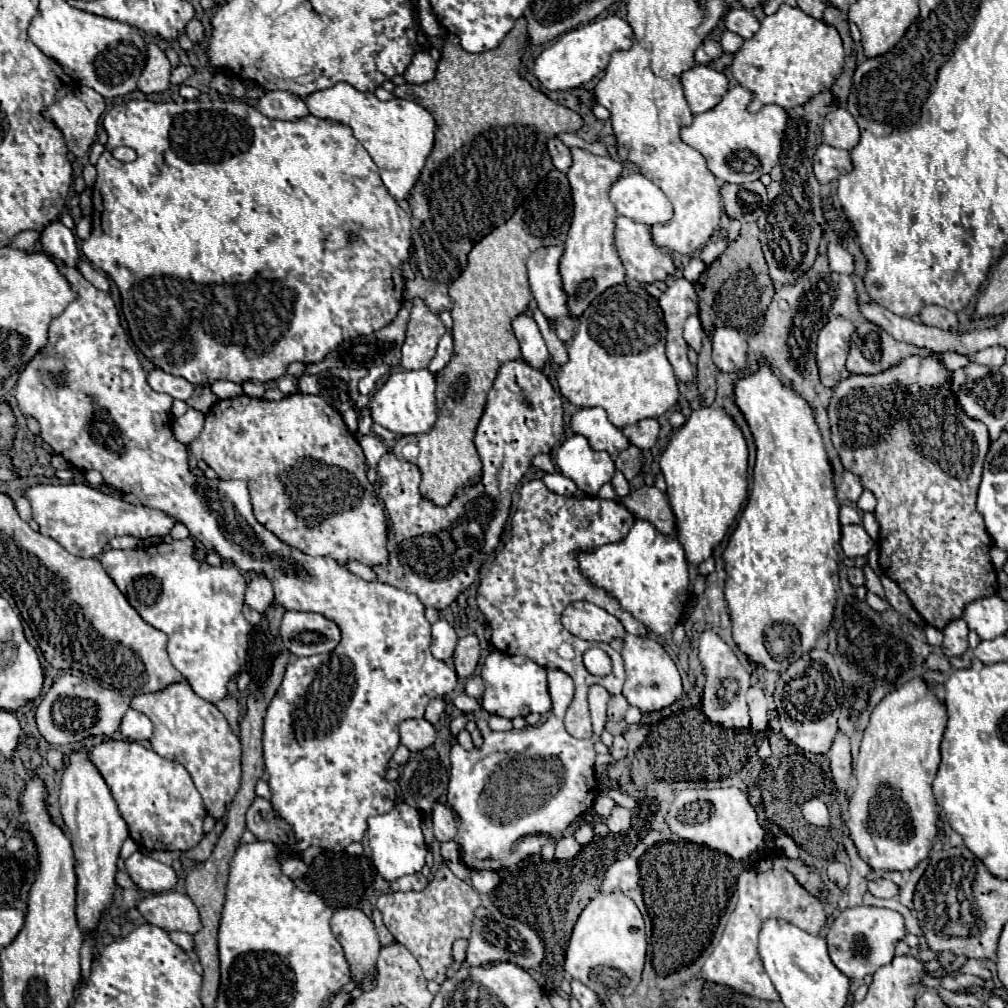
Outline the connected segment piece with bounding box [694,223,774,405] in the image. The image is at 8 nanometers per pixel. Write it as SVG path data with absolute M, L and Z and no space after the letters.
M744 223L740 229L740 235L736 241L728 243L730 251L724 251L696 281L696 293L700 303L700 319L702 327L706 331L706 337L702 339L702 351L698 353L698 389L704 395L704 403L712 405L716 395L716 365L712 363L710 351L712 351L712 329L720 325L728 325L732 329L738 329L742 335L754 335L760 331L760 325L764 323L764 313L772 301L774 285L768 277L768 265L764 261L760 241L758 241L758 225L756 223Z

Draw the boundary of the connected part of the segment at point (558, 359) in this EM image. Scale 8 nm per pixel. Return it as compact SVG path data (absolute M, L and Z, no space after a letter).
M538 307L532 311L532 315L534 315L534 321L536 321L538 327L540 327L542 337L546 339L546 347L548 347L548 351L550 351L550 355L552 355L552 361L554 361L556 365L564 365L564 363L568 361L568 353L566 353L564 343L562 343L562 341L556 337L556 333L550 329L548 319L542 317L542 311L540 311Z

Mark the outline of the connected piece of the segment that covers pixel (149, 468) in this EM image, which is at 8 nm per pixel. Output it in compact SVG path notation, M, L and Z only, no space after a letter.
M54 259L54 263L58 265L58 269L64 273L64 277L72 283L72 287L76 289L78 293L78 299L72 301L64 313L60 317L56 317L52 323L50 323L50 343L42 353L38 353L30 363L28 367L24 369L24 373L20 375L18 379L18 385L16 385L16 399L18 399L18 405L20 405L20 411L24 417L36 417L38 423L40 423L40 437L54 449L54 453L62 455L68 463L72 463L74 467L78 469L96 469L102 473L104 477L104 483L108 487L114 487L116 491L124 491L124 493L134 493L146 507L154 507L154 509L160 509L164 513L168 513L170 517L178 519L180 523L184 523L190 531L192 537L196 537L206 549L212 549L216 551L222 559L226 561L232 561L240 571L254 571L254 573L264 573L266 579L274 585L274 595L276 595L276 601L284 607L284 609L290 609L290 611L314 611L314 613L320 613L328 619L332 619L340 631L342 631L342 639L340 639L340 645L332 651L332 653L324 653L324 655L312 655L312 657L296 657L288 663L286 667L286 673L284 673L284 679L282 679L282 685L280 689L276 691L274 699L270 701L268 705L268 713L264 717L264 763L266 763L266 771L270 775L268 779L268 785L270 785L270 791L272 791L272 805L276 809L276 813L286 819L292 827L294 827L294 835L296 835L296 845L294 845L294 855L300 857L300 853L312 845L316 847L324 847L324 849L334 849L334 851L342 851L346 845L354 843L354 841L362 841L366 829L368 829L368 817L372 815L380 815L380 813L388 813L388 809L394 807L394 801L396 801L396 793L394 793L394 787L386 781L386 763L392 759L396 747L400 745L400 735L398 735L398 725L400 721L404 719L420 719L424 717L424 709L428 705L430 699L436 699L436 697L444 697L448 695L454 687L456 687L456 673L444 663L444 661L438 661L432 657L430 653L430 623L426 621L424 617L424 605L420 603L420 599L412 593L406 593L402 589L396 589L392 585L386 585L386 583L380 583L380 581L364 581L360 577L356 577L354 573L350 573L344 565L338 565L332 557L310 557L290 545L286 545L284 541L280 541L274 533L270 533L264 525L260 525L252 513L252 503L250 503L250 497L248 497L248 487L244 485L244 481L210 481L206 477L196 477L190 473L188 469L188 447L180 441L176 441L174 433L172 433L172 397L168 397L166 393L156 393L148 383L146 383L146 377L148 373L142 369L142 363L130 343L130 337L126 333L126 329L122 327L120 323L120 315L118 315L118 309L116 309L116 303L114 299L96 289L90 281L86 281L82 277L82 273L78 269L72 269L72 267L66 267L62 261Z

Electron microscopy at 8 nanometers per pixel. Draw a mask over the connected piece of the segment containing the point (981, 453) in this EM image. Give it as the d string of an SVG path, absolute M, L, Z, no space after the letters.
M912 355L912 357L904 359L900 365L890 367L888 371L878 373L878 375L850 375L848 379L842 379L836 385L828 415L830 415L830 425L832 425L832 443L838 451L844 467L850 469L852 473L856 473L858 477L862 477L864 489L870 489L874 493L874 497L878 499L874 515L880 523L880 567L882 567L884 575L892 577L892 581L896 581L900 585L900 589L908 595L908 599L912 601L914 609L922 615L922 619L936 629L944 629L944 625L948 625L950 621L960 619L960 615L964 613L964 607L968 603L982 599L982 597L996 595L998 593L996 571L990 561L992 539L988 537L988 529L984 525L984 519L976 511L976 493L978 493L978 485L980 485L980 477L982 477L982 463L984 463L984 457L990 447L988 429L984 423L974 421L960 411L960 407L950 391L950 371L944 369L932 357Z

